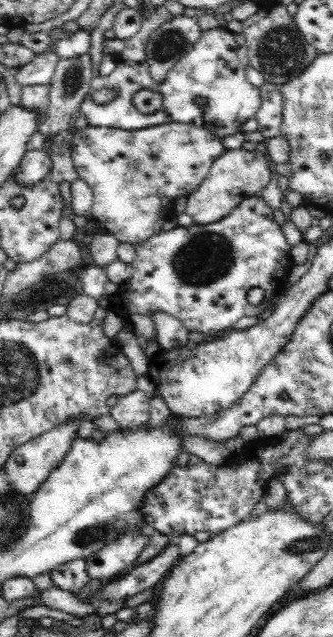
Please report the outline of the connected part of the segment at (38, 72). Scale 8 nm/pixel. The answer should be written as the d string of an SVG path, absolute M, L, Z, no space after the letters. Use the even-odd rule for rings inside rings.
M52 52L35 55L33 61L21 66L20 71L16 73L18 84L22 87L49 85L60 59Z

